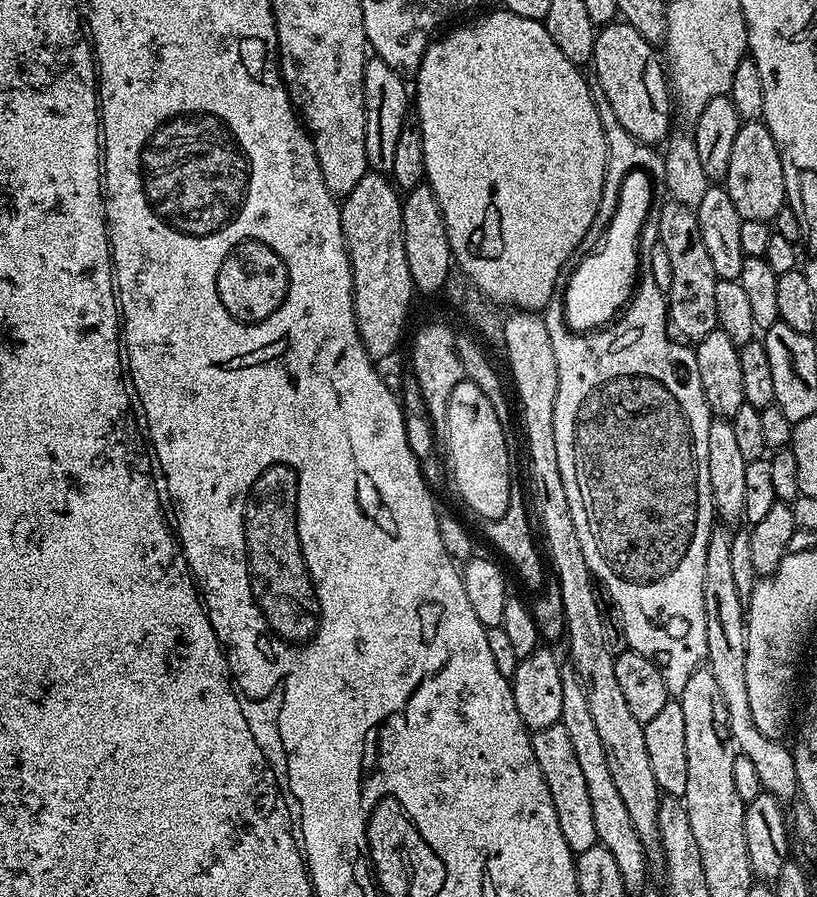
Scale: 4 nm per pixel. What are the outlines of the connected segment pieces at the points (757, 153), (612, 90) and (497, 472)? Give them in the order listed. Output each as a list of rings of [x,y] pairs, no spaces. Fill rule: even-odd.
[[[744,122],[734,138],[734,147],[730,149],[730,170],[726,187],[734,210],[738,210],[741,220],[754,222],[775,221],[778,210],[785,207],[784,171],[778,146],[763,122]]]
[[[627,22],[605,24],[597,31],[591,67],[596,69],[602,91],[610,98],[614,114],[624,130],[643,144],[667,141],[674,116],[674,96],[665,65],[656,57],[653,41]],[[669,127],[669,128],[668,128]]]
[[[462,378],[450,394],[448,411],[448,460],[452,463],[452,476],[464,504],[480,516],[489,516],[495,522],[506,514],[510,502],[508,494],[508,440],[504,437],[504,424],[496,413],[497,405],[474,382]]]

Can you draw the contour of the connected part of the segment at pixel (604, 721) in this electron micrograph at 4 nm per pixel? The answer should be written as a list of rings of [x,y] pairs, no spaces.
[[[509,311],[504,316],[504,324],[505,346],[502,352],[508,355],[512,384],[520,399],[520,424],[524,427],[524,440],[528,443],[528,476],[532,481],[527,481],[526,492],[530,497],[530,512],[538,525],[538,536],[551,575],[562,590],[562,607],[566,609],[564,630],[568,640],[567,659],[578,674],[578,682],[582,682],[582,690],[586,690],[586,703],[590,705],[594,726],[602,738],[602,747],[606,749],[606,763],[610,766],[610,775],[614,777],[614,787],[626,805],[630,822],[634,822],[634,830],[638,830],[638,838],[642,838],[644,853],[649,861],[656,862],[662,856],[658,830],[662,793],[658,782],[654,782],[654,769],[650,766],[646,750],[644,725],[634,718],[622,689],[618,687],[618,677],[614,674],[616,657],[610,654],[606,646],[598,588],[592,572],[586,566],[586,554],[582,554],[582,542],[578,542],[578,530],[574,530],[570,502],[566,502],[566,486],[558,470],[558,445],[554,443],[558,362],[554,362],[554,346],[550,346],[550,334],[544,325],[543,315],[535,311]]]

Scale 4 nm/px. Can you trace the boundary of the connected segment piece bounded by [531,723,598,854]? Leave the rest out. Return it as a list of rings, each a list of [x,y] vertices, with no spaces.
[[[559,723],[538,728],[531,733],[531,737],[534,758],[538,758],[538,770],[542,770],[546,790],[550,790],[550,798],[554,798],[554,811],[558,813],[558,826],[562,826],[562,838],[566,838],[566,846],[570,846],[574,854],[590,850],[598,843],[594,813],[590,806],[590,794],[586,790],[586,778],[574,754],[570,734],[566,734],[566,726]]]

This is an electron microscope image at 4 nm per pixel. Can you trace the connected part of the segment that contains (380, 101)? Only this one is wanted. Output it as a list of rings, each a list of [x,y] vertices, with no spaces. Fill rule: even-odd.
[[[369,55],[364,62],[364,113],[366,114],[366,158],[373,172],[391,173],[398,134],[410,116],[410,88],[404,85],[405,77],[395,72],[382,58]]]

